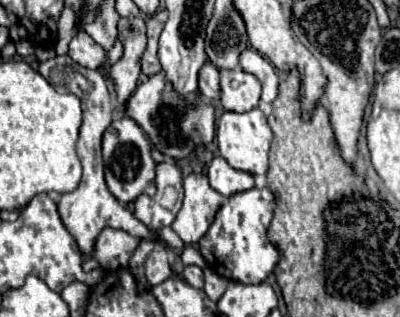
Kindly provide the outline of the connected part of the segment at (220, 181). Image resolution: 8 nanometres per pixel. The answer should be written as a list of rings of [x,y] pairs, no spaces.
[[[223,157],[213,159],[213,163],[207,169],[207,175],[209,175],[211,187],[217,193],[221,193],[223,197],[231,197],[233,193],[247,191],[247,189],[251,189],[255,185],[253,177],[249,173],[229,167],[229,163]]]

